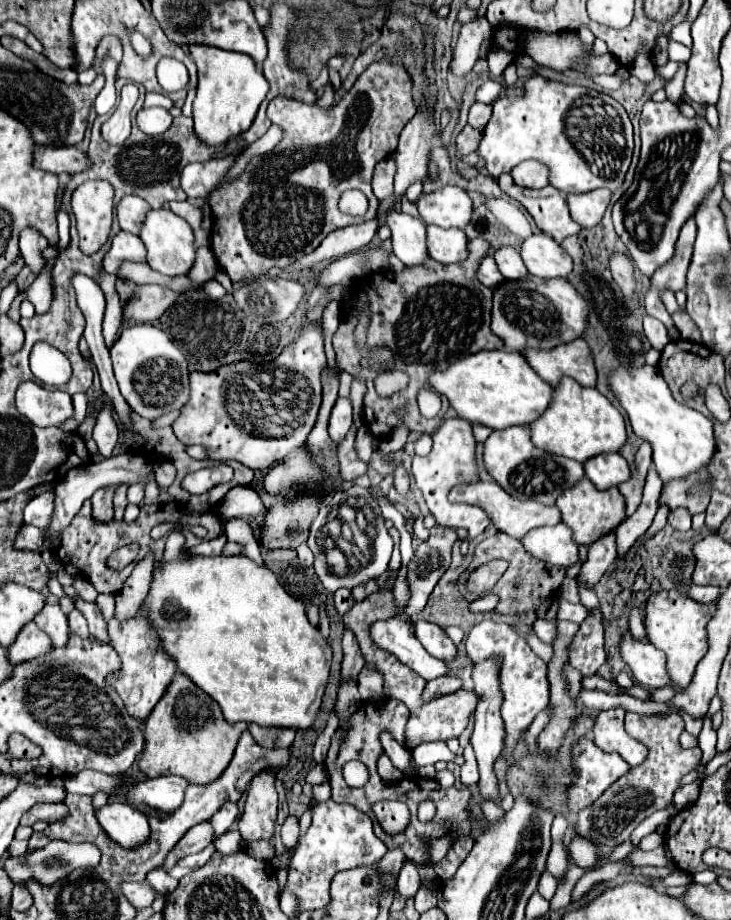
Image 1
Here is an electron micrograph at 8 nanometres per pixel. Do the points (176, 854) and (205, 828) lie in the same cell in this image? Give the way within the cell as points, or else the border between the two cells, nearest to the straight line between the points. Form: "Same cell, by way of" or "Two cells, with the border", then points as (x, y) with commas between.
Same cell, by way of (188, 839)

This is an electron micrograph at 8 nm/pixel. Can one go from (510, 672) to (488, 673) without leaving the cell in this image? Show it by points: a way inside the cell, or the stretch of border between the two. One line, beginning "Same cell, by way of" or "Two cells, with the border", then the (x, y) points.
Two cells, with the border (500, 661), (500, 692), (503, 694), (504, 697), (504, 701), (500, 712), (505, 726), (504, 749), (502, 750), (502, 752)

